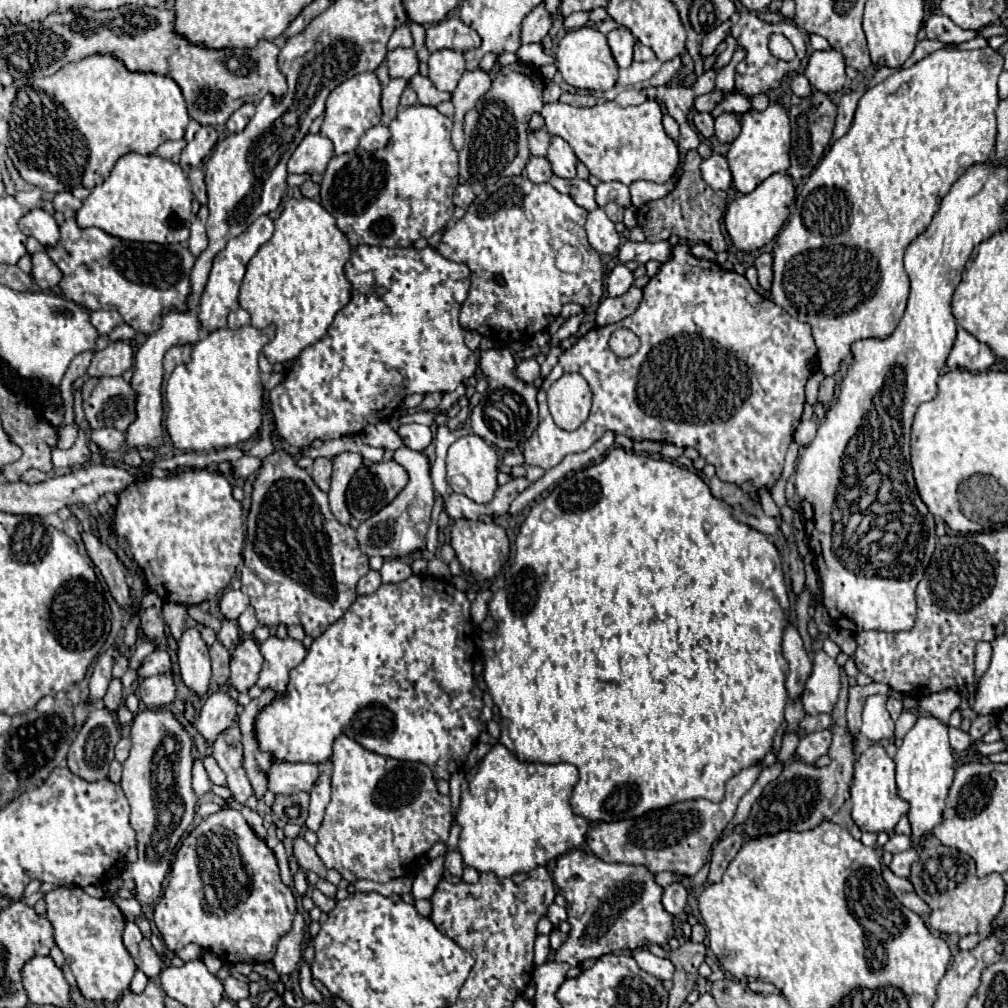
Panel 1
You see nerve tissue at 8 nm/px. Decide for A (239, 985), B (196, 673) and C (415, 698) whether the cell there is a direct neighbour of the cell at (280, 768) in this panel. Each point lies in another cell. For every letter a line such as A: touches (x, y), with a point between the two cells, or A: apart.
A: apart
B: apart
C: touches (296, 761)

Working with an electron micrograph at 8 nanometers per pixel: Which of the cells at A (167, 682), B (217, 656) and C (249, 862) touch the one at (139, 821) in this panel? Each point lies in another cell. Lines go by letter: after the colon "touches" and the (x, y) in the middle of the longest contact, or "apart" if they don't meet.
A: touches (154, 708)
B: apart
C: touches (170, 868)

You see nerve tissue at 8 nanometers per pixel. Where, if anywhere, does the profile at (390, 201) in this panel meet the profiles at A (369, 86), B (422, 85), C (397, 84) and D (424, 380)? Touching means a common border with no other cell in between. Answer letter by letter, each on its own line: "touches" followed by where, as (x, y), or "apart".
A: touches (345, 153)
B: touches (426, 105)
C: touches (394, 118)
D: touches (382, 245)

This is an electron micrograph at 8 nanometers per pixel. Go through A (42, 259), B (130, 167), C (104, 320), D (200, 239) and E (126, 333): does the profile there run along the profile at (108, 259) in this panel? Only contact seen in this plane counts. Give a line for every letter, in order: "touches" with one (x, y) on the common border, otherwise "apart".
A: touches (56, 265)
B: touches (123, 239)
C: touches (109, 309)
D: touches (189, 251)
E: touches (130, 326)

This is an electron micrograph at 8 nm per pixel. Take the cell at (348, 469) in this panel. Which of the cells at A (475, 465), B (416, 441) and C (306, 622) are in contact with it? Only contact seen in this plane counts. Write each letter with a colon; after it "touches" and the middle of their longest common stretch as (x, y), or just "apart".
A: apart
B: apart
C: touches (332, 512)

